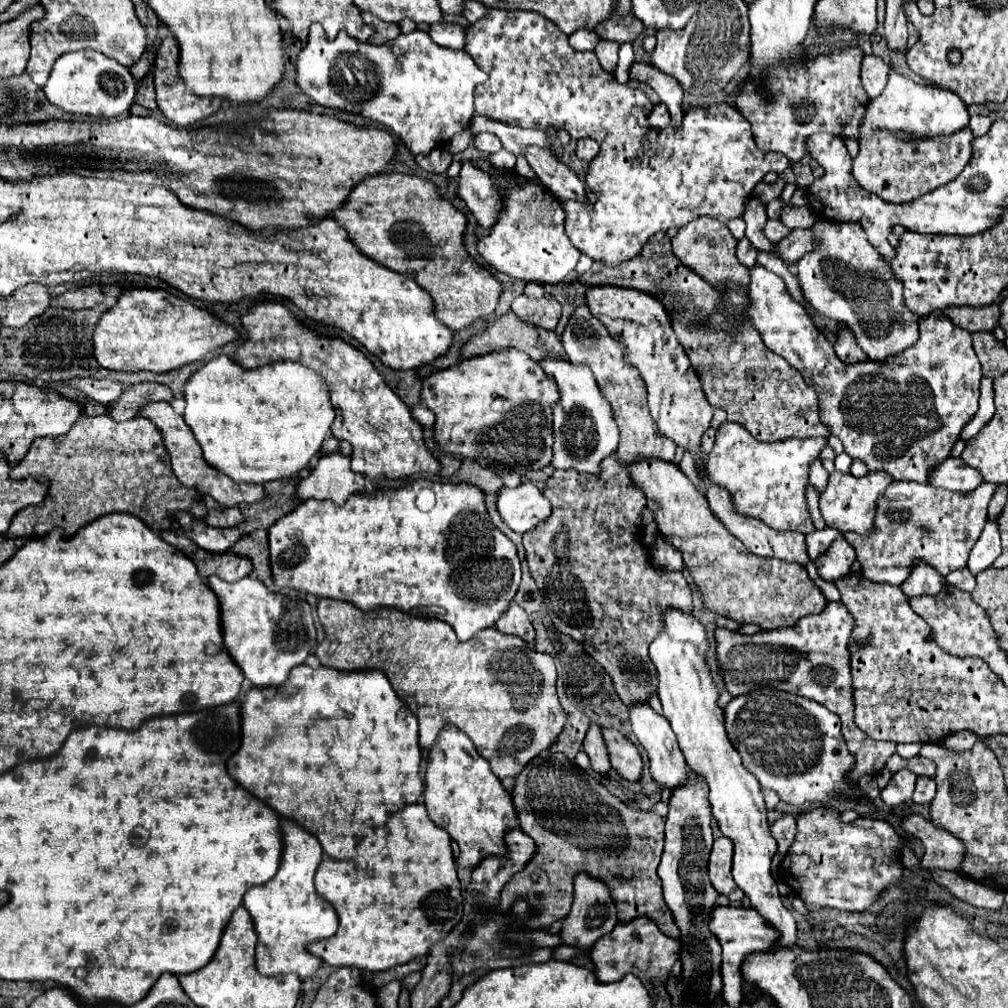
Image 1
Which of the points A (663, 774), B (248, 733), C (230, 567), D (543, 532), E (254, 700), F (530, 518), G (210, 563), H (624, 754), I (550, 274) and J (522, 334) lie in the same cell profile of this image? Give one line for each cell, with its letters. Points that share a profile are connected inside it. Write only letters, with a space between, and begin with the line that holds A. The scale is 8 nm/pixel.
A
B E
C G
D
F
H
I
J

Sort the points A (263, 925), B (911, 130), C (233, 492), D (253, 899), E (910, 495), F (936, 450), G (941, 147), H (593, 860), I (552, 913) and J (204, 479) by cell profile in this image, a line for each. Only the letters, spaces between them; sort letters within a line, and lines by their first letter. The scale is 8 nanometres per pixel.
A D
B
C J
E
F
G
H I

